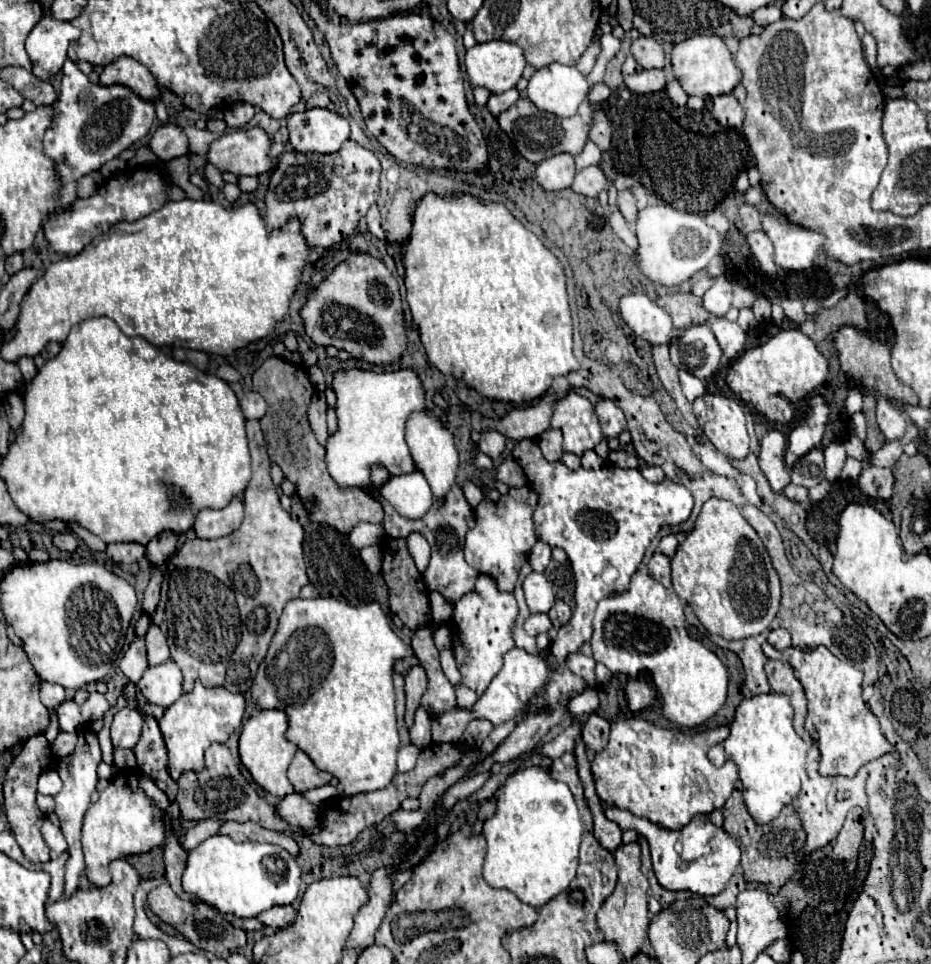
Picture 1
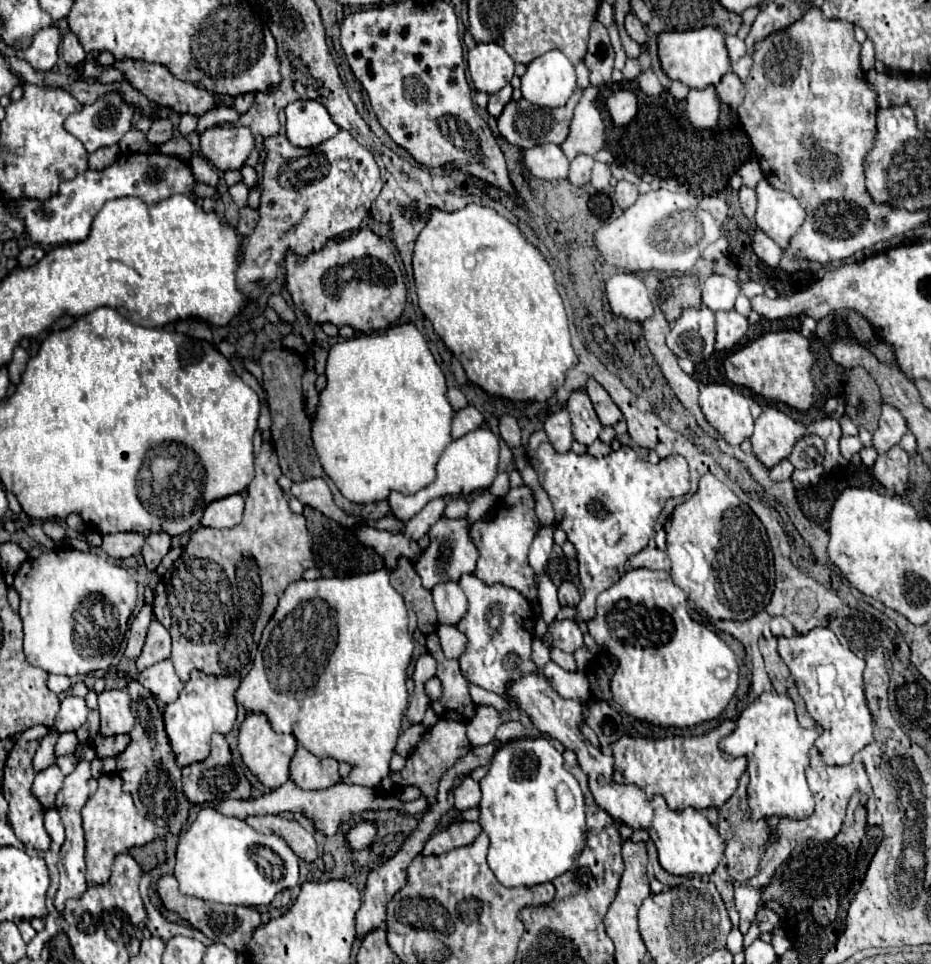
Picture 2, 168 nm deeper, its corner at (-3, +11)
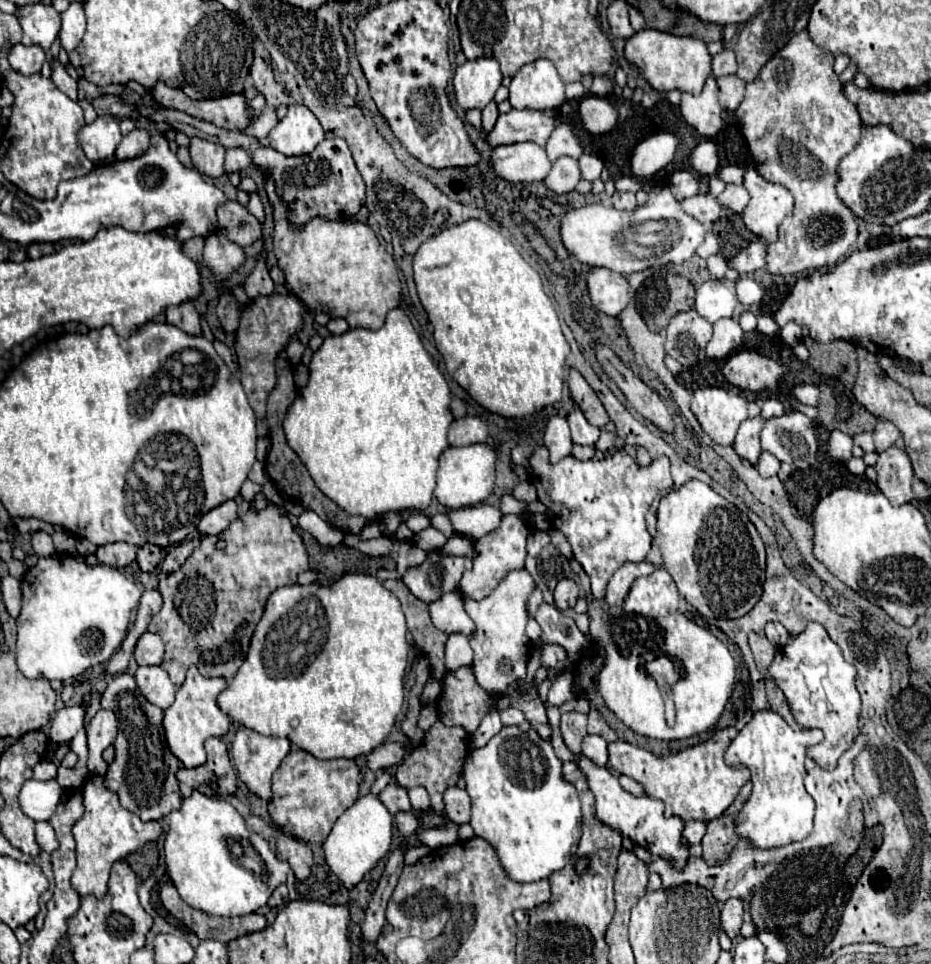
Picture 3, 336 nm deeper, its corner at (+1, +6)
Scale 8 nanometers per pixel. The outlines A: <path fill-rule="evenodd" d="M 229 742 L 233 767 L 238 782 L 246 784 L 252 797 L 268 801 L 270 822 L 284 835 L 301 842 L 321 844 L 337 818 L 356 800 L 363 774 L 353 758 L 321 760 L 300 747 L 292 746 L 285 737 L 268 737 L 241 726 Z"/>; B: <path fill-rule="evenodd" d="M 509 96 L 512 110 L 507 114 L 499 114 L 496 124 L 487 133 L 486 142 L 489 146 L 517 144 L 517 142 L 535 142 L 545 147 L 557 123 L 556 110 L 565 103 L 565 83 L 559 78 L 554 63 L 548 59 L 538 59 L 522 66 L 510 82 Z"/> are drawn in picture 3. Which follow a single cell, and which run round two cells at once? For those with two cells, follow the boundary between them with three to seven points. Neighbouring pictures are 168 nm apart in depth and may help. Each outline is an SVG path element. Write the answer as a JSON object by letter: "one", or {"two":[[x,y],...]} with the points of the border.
{"A":{"two":[[292,746],[281,759],[270,778],[271,795],[268,801]]},"B":{"two":[[513,109],[548,110],[552,108],[555,110]]}}

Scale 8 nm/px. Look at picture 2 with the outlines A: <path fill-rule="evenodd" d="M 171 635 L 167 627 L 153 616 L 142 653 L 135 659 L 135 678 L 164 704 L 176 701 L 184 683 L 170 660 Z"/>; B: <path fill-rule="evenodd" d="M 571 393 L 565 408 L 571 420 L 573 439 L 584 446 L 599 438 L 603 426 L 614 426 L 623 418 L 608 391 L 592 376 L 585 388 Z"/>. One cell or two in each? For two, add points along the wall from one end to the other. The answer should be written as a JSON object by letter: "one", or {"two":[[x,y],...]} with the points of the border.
{"A":{"two":[[169,658],[158,660],[136,673]]},"B":{"two":[[585,388],[597,418],[603,425]]}}

